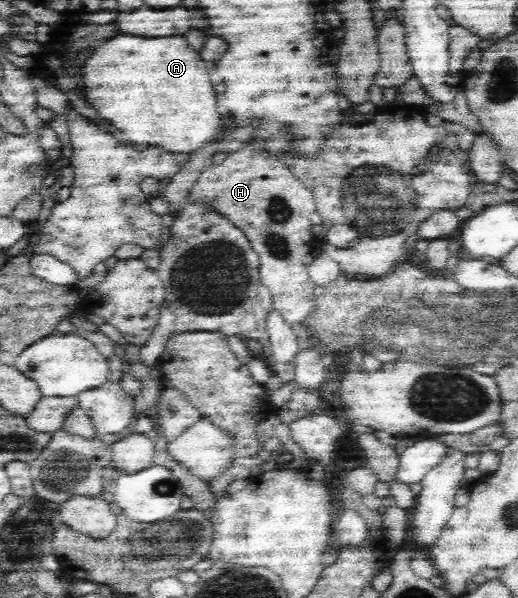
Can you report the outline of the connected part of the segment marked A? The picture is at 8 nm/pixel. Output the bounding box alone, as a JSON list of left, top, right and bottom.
[84,36,225,155]

